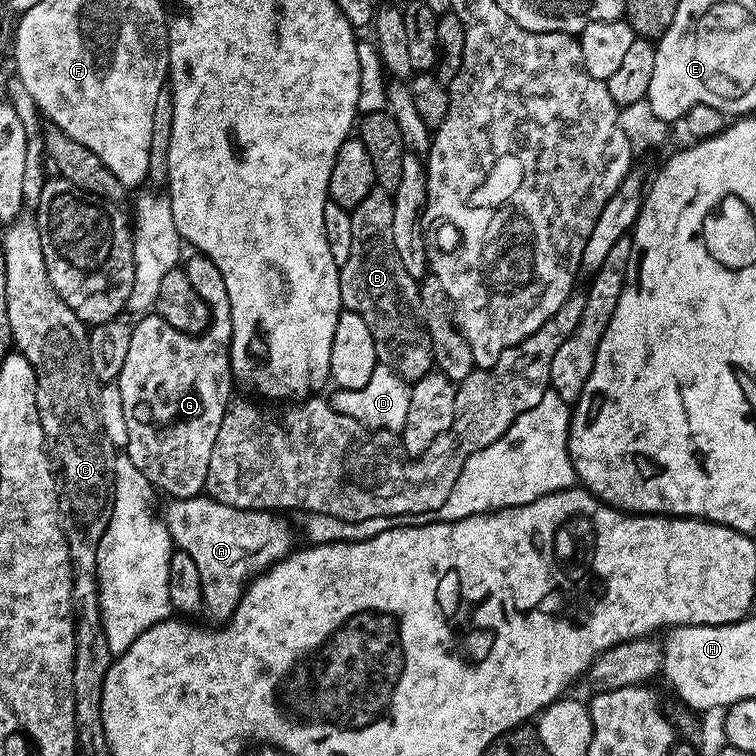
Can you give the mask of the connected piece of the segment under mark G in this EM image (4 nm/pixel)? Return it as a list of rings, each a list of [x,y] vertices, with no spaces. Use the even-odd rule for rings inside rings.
[[[192,255],[184,269],[187,278],[197,291],[198,298],[208,307],[208,328],[200,336],[182,334],[174,330],[170,322],[155,314],[141,315],[132,324],[130,351],[118,381],[122,394],[122,415],[126,418],[128,442],[126,454],[138,470],[151,482],[153,489],[169,492],[169,497],[184,500],[199,496],[205,491],[204,483],[210,466],[210,453],[214,451],[214,438],[218,438],[218,426],[228,413],[228,405],[233,399],[232,363],[232,319],[230,318],[230,294],[226,294],[226,278],[208,256]]]

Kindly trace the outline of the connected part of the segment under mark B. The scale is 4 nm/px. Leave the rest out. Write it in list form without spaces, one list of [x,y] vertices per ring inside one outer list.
[[[379,186],[372,189],[358,206],[351,209],[352,241],[350,242],[350,258],[340,265],[340,302],[347,311],[358,314],[370,326],[370,334],[374,338],[374,350],[379,363],[394,370],[403,380],[415,382],[430,371],[434,363],[431,348],[431,336],[420,305],[420,285],[402,266],[402,258],[398,258],[398,250],[394,246],[394,202],[392,193]]]

